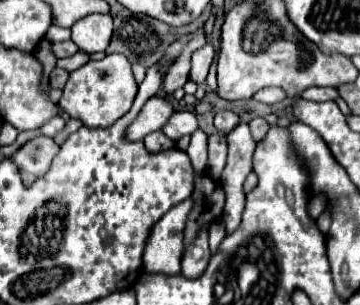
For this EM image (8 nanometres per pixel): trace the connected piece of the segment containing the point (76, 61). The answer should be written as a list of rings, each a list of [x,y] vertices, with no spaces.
[[[78,51],[76,55],[72,55],[72,57],[68,57],[68,59],[58,59],[56,67],[62,67],[62,69],[66,69],[66,71],[74,71],[74,69],[82,67],[84,63],[88,63],[88,55],[82,53],[82,51]]]

